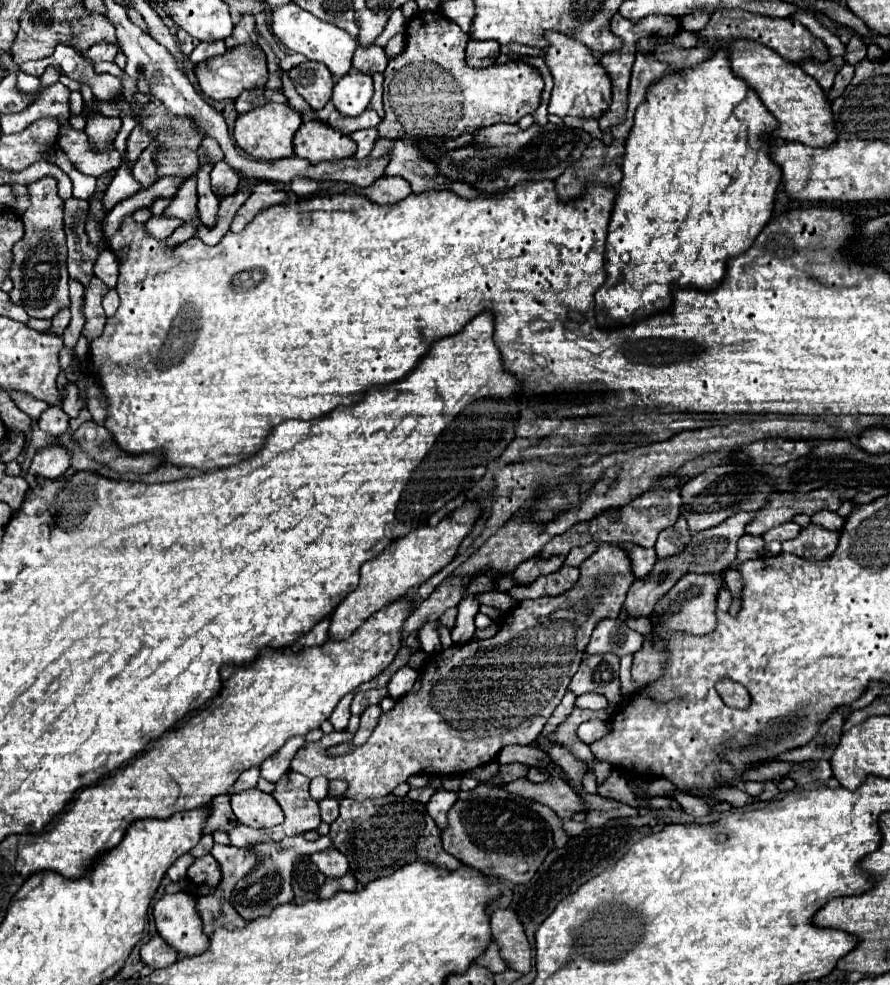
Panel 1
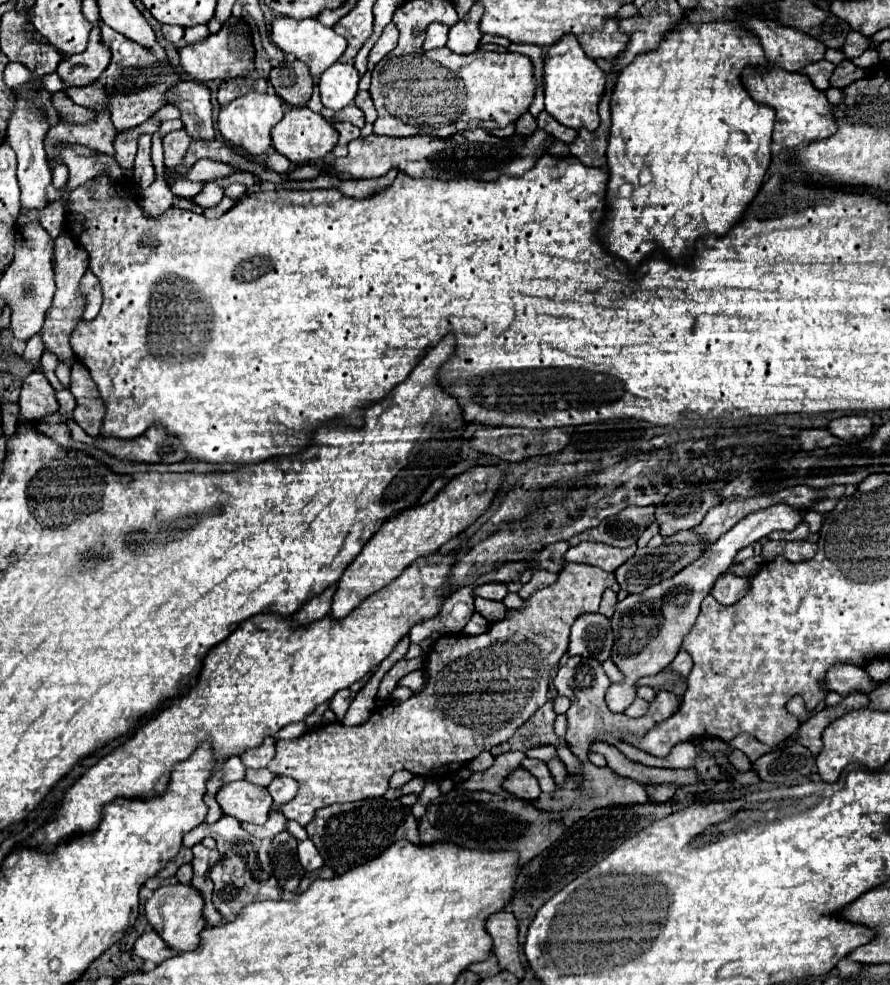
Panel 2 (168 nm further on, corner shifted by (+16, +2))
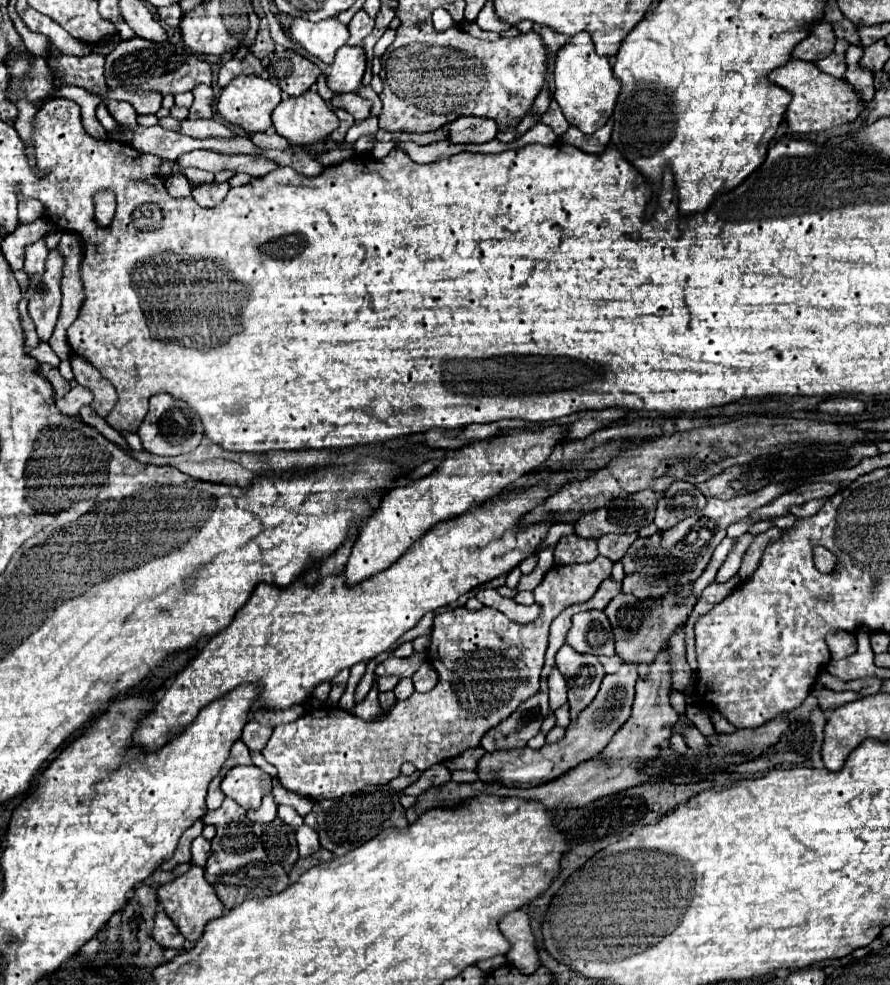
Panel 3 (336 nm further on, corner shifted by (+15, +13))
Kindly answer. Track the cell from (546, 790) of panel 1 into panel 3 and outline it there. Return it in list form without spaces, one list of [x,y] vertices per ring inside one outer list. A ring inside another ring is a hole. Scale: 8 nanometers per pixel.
[[[621,665],[621,669],[613,675],[605,675],[601,681],[601,689],[597,697],[573,719],[567,729],[565,737],[557,743],[547,743],[541,749],[513,749],[513,751],[493,751],[485,753],[481,761],[477,763],[477,775],[481,781],[487,783],[496,779],[497,783],[506,786],[537,786],[567,773],[569,769],[577,767],[579,763],[593,759],[597,753],[601,753],[613,735],[623,727],[623,723],[631,715],[631,705],[633,705],[633,685],[637,681],[637,665]],[[537,772],[537,773],[536,773]],[[498,773],[498,774],[497,774]],[[537,774],[537,775],[536,775]],[[498,778],[498,779],[497,779]],[[504,779],[504,781],[503,781]]]

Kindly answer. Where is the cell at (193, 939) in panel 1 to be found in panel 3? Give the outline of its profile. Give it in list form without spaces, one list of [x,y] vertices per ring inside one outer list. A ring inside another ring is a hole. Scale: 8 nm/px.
[[[191,865],[191,869],[185,875],[177,877],[175,881],[171,881],[167,885],[161,885],[157,893],[159,893],[161,907],[173,919],[173,923],[179,927],[179,931],[185,935],[187,941],[199,941],[205,925],[225,913],[223,903],[217,899],[215,889],[205,881],[203,867],[199,867],[199,865]]]

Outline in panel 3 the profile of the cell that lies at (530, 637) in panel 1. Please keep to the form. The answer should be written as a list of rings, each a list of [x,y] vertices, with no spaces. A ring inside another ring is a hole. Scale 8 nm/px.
[[[601,555],[591,563],[553,565],[545,573],[545,579],[533,591],[535,603],[541,607],[541,613],[535,621],[525,625],[507,619],[501,611],[491,607],[483,607],[479,611],[457,607],[453,611],[435,615],[435,625],[427,655],[439,675],[439,683],[431,691],[413,693],[409,699],[397,701],[389,713],[369,723],[339,707],[313,709],[301,715],[293,723],[277,725],[265,749],[261,751],[263,757],[279,769],[277,777],[285,789],[321,801],[321,799],[337,799],[345,793],[359,791],[365,785],[385,785],[401,773],[401,765],[405,761],[413,763],[419,771],[425,771],[435,763],[443,763],[445,759],[453,759],[461,755],[465,749],[479,747],[479,741],[487,733],[487,729],[507,719],[525,699],[529,699],[539,691],[539,673],[543,669],[551,621],[565,607],[589,601],[599,589],[601,581],[611,577],[611,567],[613,561]]]

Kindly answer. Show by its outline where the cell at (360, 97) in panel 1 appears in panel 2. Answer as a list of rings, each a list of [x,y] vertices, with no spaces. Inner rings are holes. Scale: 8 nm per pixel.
[[[336,62],[320,76],[318,88],[322,104],[330,110],[342,110],[354,100],[358,92],[358,80],[360,74],[352,64]]]

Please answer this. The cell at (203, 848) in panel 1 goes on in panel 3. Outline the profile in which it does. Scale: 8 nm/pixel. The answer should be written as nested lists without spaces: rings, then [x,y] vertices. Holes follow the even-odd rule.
[[[225,799],[223,805],[215,811],[209,811],[203,817],[203,823],[217,827],[217,835],[211,841],[211,855],[205,865],[205,879],[215,887],[225,909],[233,909],[251,897],[269,897],[281,893],[287,885],[287,873],[281,865],[271,863],[261,845],[261,827],[247,823],[245,809],[239,807],[233,799]]]

